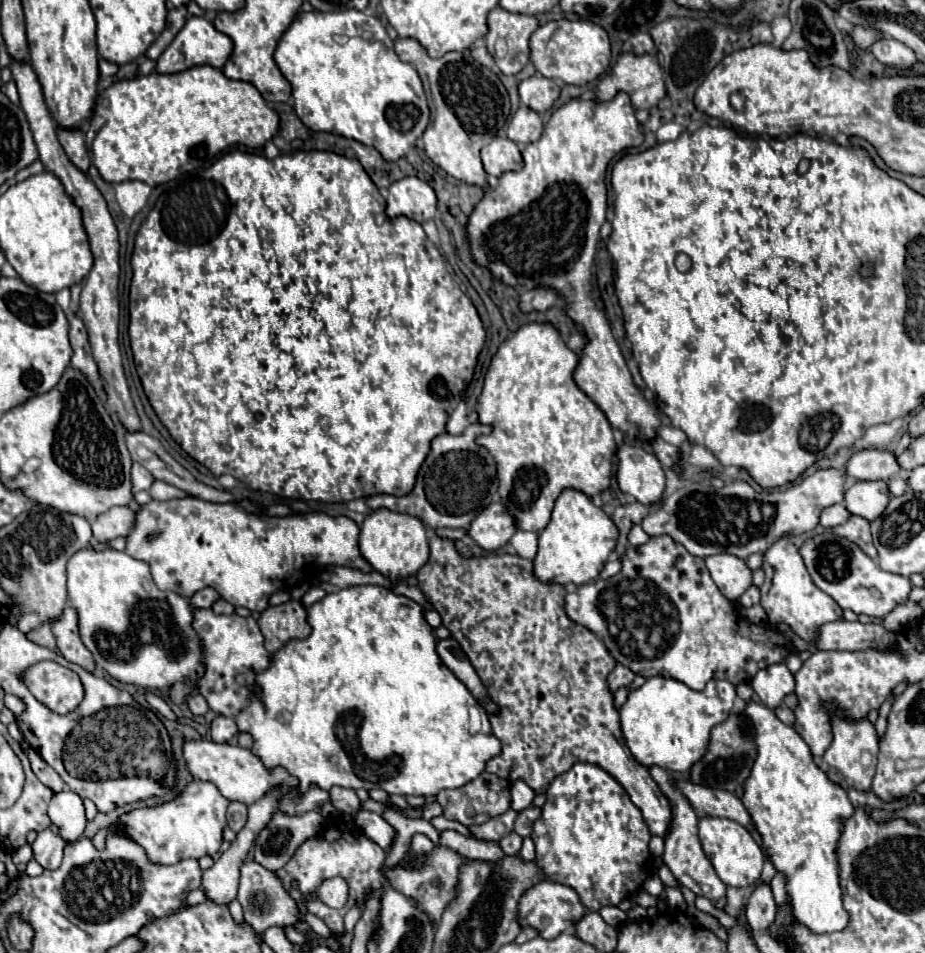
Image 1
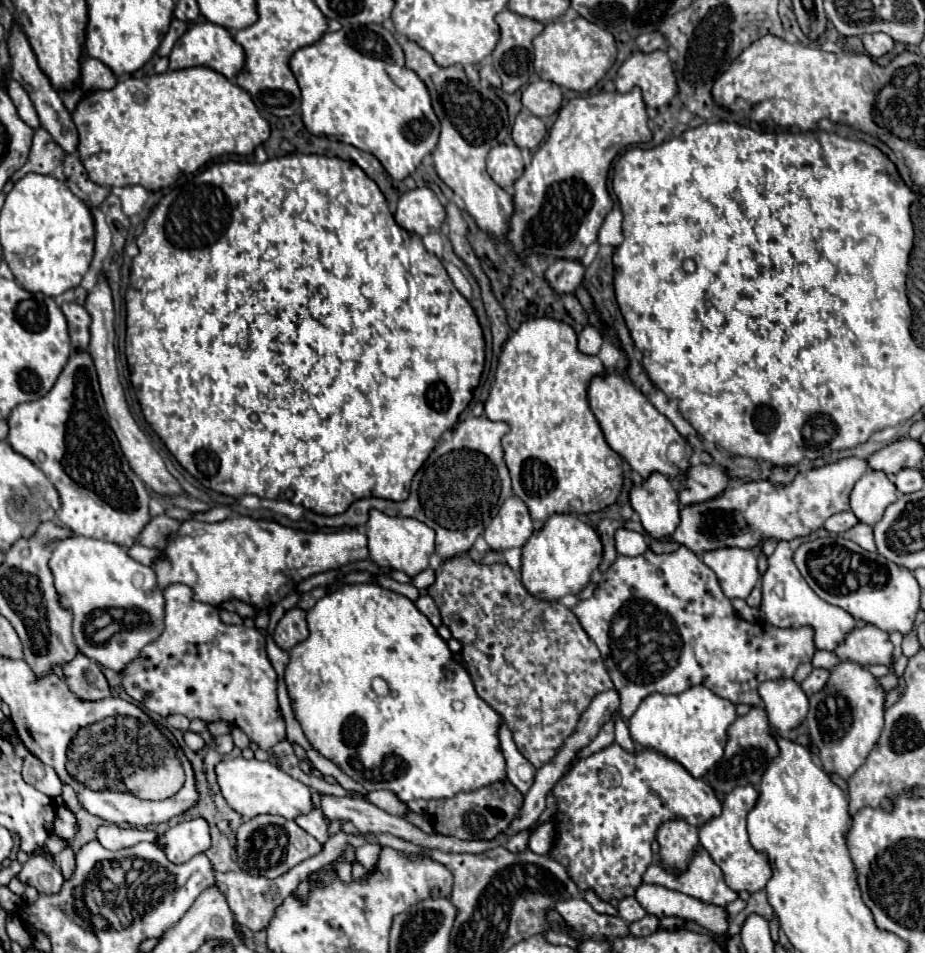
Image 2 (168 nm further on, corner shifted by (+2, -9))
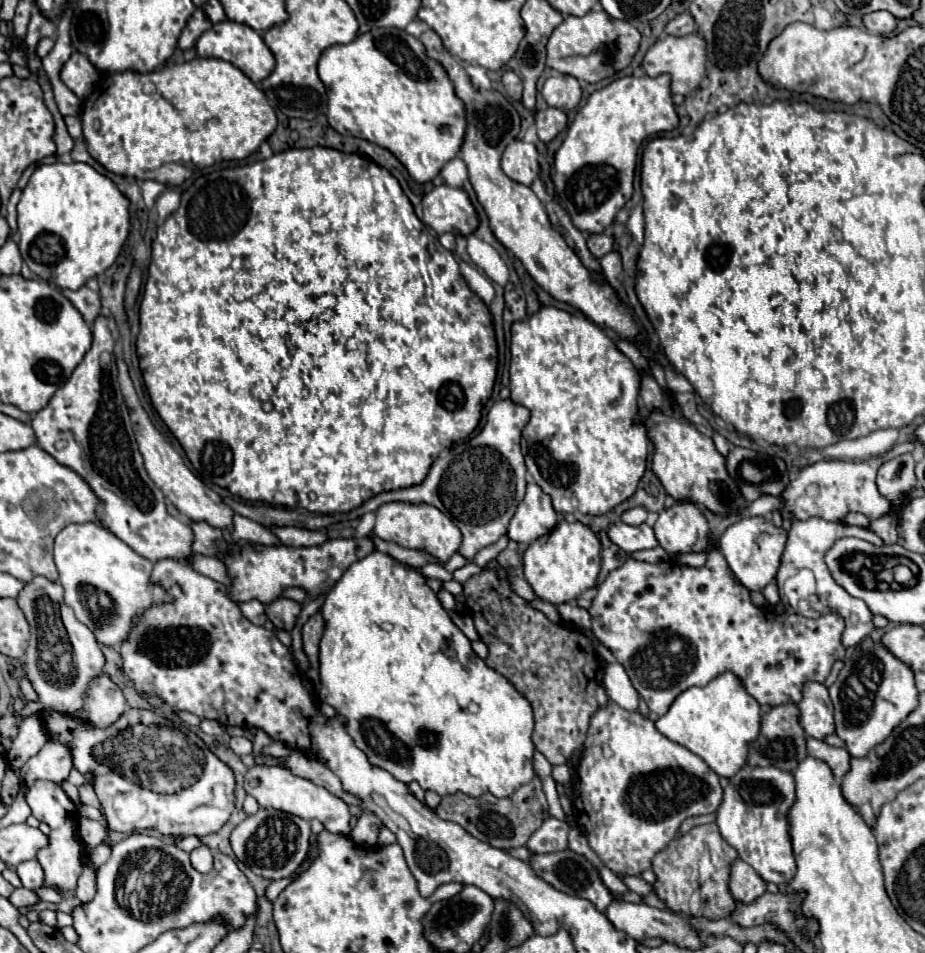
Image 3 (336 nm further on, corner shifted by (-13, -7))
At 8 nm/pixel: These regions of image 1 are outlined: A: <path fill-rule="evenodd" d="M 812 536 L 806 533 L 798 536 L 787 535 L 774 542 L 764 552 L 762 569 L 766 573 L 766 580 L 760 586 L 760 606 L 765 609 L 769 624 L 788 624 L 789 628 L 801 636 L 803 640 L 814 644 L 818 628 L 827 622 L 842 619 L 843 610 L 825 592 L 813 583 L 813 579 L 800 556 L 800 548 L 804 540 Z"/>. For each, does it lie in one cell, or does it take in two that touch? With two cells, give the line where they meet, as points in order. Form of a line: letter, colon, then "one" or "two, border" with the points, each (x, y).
A: one

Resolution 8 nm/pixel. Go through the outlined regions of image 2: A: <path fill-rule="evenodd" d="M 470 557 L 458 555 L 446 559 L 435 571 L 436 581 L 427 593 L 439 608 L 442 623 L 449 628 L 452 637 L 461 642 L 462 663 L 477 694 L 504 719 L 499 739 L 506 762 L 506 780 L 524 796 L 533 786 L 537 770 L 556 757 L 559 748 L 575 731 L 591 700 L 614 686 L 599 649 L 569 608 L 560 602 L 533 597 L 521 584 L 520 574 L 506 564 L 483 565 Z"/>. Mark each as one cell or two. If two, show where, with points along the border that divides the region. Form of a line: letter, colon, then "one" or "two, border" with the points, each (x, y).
A: two, border (503, 724), (510, 731), (518, 750), (537, 769)

